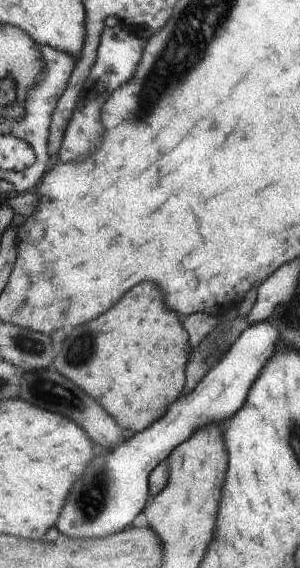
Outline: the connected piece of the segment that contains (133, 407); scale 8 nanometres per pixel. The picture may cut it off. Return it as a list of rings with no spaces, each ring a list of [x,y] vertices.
[[[154,282],[132,288],[110,312],[74,328],[62,342],[53,365],[81,389],[86,388],[130,434],[142,432],[166,416],[184,390],[184,366],[193,352],[188,330],[166,306],[164,294]]]

